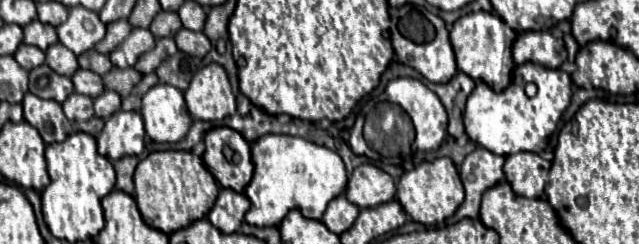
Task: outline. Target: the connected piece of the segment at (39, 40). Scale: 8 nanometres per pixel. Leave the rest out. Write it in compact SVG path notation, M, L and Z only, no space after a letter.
M40 20L30 22L28 26L24 26L24 44L36 46L40 50L46 50L48 46L56 44L58 36L56 36L56 28L42 24Z

